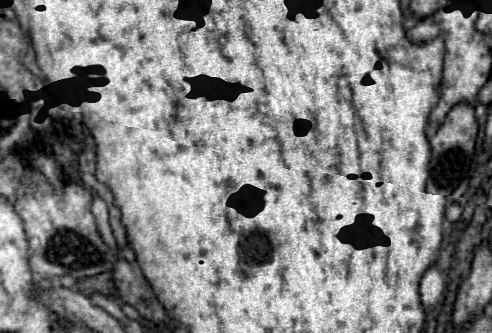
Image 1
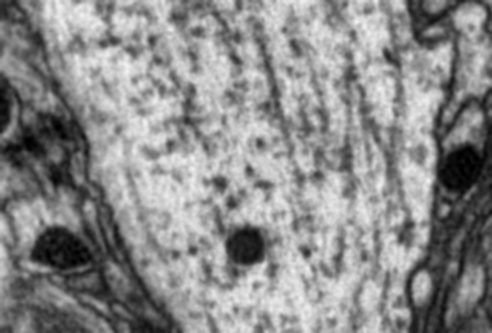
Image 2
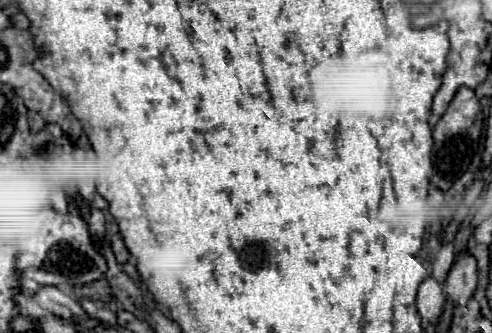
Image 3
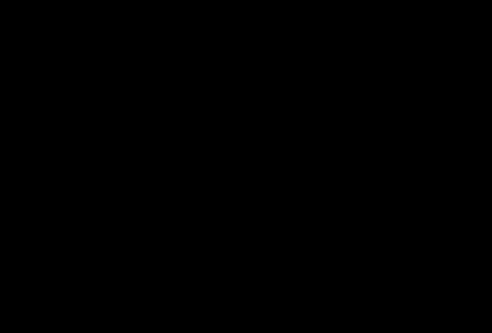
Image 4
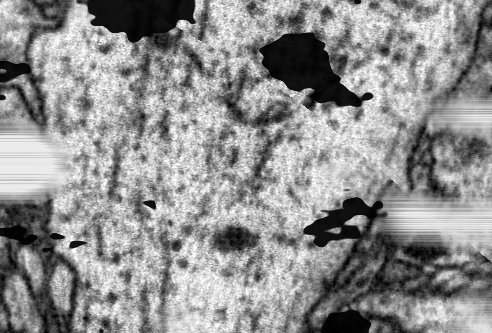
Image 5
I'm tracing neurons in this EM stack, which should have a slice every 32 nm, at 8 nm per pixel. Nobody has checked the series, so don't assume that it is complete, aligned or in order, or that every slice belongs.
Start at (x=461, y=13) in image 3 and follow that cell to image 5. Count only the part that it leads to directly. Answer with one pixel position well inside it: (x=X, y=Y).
(x=13, y=19)

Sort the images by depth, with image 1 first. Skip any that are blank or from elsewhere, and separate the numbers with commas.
1, 2, 3, 5

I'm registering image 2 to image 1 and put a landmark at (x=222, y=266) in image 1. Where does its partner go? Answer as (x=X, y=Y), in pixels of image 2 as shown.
(x=212, y=264)

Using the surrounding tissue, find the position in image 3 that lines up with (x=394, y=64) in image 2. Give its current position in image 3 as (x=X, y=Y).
(x=386, y=54)

